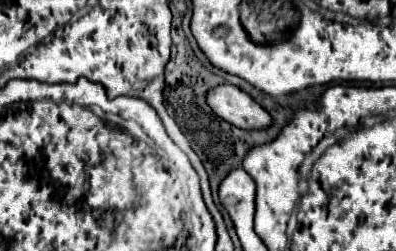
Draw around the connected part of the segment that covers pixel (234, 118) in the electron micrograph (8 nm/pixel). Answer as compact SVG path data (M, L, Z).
M221 84L209 90L205 96L209 108L225 122L237 128L263 128L271 124L271 116L249 94L233 84Z

